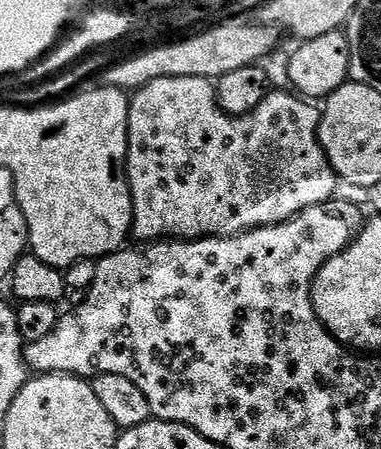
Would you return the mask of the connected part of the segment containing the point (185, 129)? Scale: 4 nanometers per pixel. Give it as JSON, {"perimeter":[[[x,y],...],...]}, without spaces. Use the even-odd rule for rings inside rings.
{"perimeter":[[[164,77],[138,88],[133,92],[128,117],[128,145],[126,146],[126,179],[130,183],[130,196],[134,206],[133,238],[143,239],[149,245],[155,241],[171,239],[213,239],[223,235],[239,235],[257,227],[276,225],[291,219],[296,213],[308,209],[312,205],[327,203],[334,198],[338,175],[332,169],[328,157],[318,140],[320,111],[311,100],[289,90],[271,90],[256,109],[243,115],[229,115],[218,104],[218,93],[215,84],[204,77]]]}

